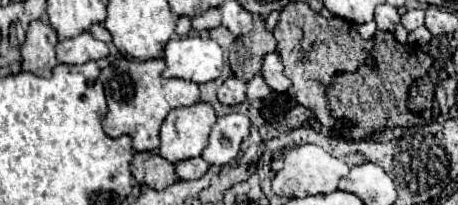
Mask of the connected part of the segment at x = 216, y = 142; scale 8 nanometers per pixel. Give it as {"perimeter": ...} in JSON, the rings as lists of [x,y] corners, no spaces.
{"perimeter":[[[230,113],[218,117],[210,131],[210,141],[202,153],[202,157],[210,165],[226,165],[230,163],[238,151],[240,143],[250,135],[250,119],[242,113]]]}

